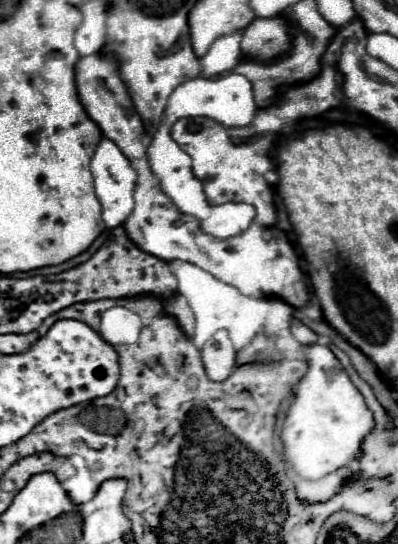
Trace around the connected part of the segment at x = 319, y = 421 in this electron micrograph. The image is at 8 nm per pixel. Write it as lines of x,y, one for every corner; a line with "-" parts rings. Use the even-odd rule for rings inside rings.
317,343
304,349
308,372
294,390
282,422
280,440
288,466
306,480
320,480
362,456
362,442
374,430
376,422
364,396
352,384
332,351

